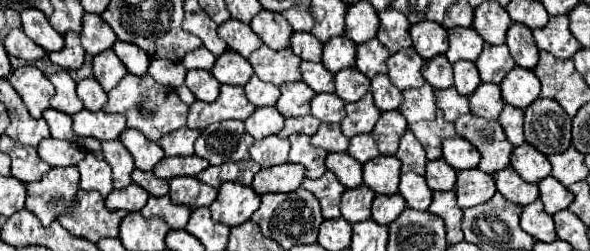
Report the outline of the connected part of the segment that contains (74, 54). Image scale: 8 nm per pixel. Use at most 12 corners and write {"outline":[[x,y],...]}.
{"outline":[[78,33],[64,35],[66,45],[48,53],[54,65],[70,71],[84,65]]}

